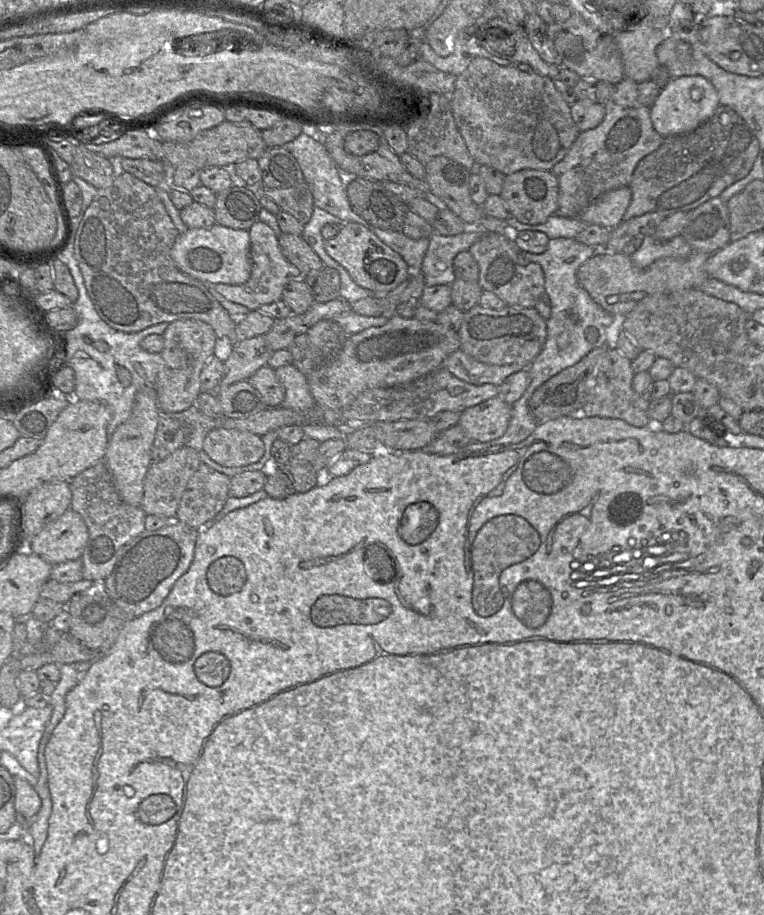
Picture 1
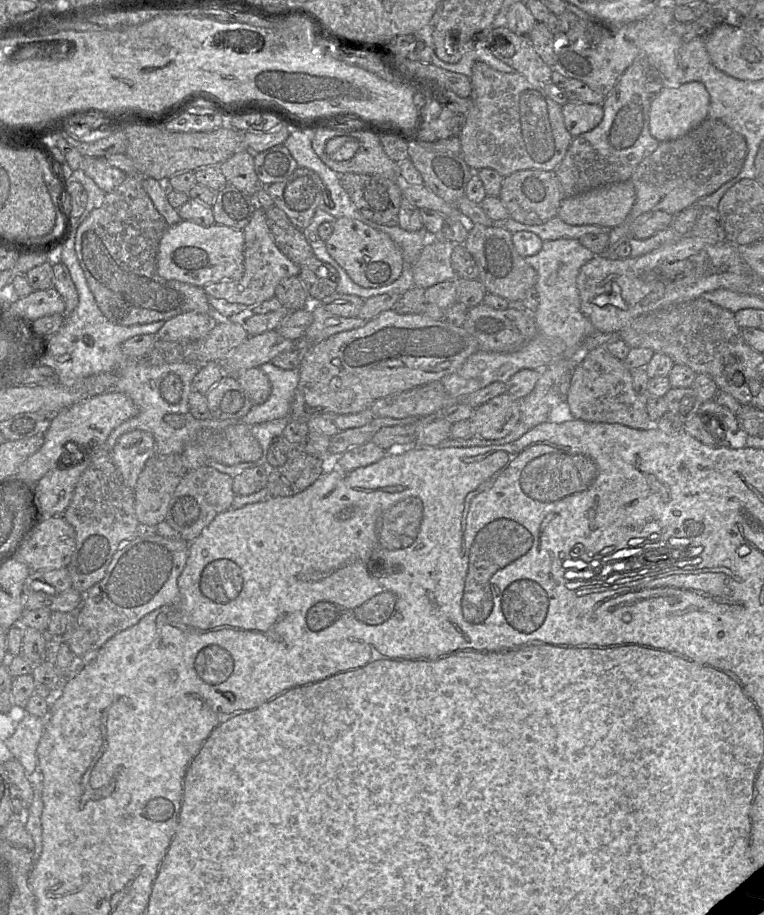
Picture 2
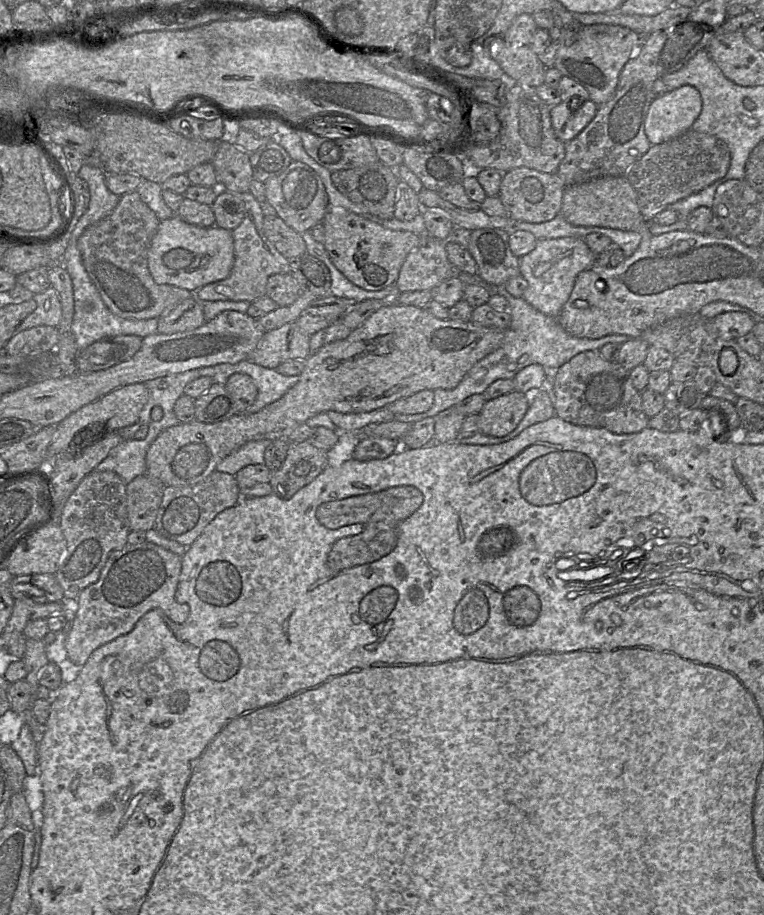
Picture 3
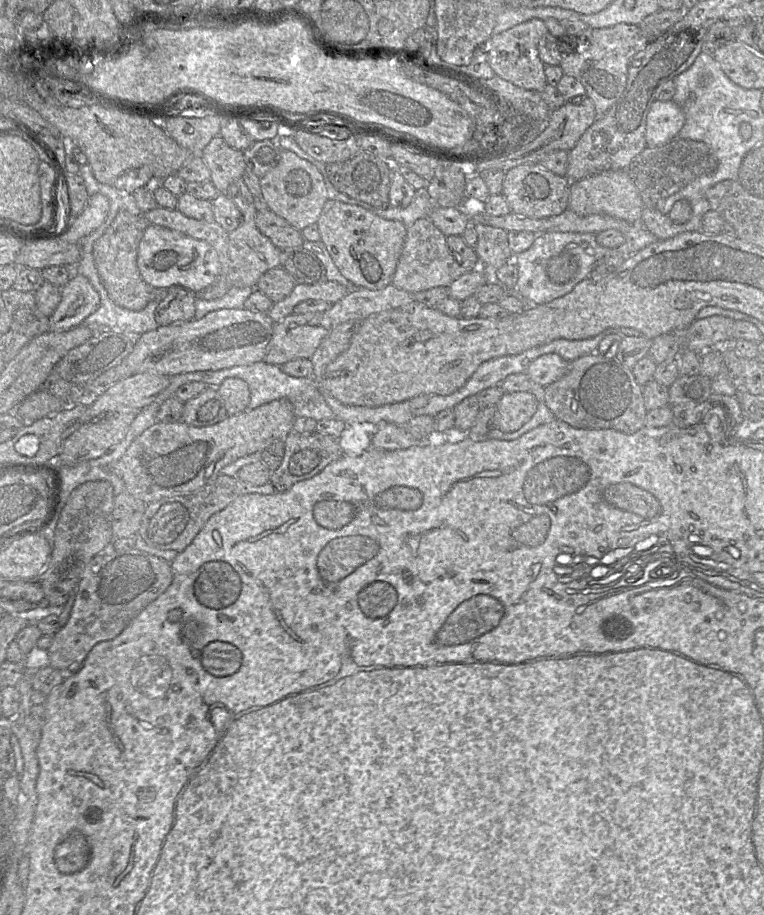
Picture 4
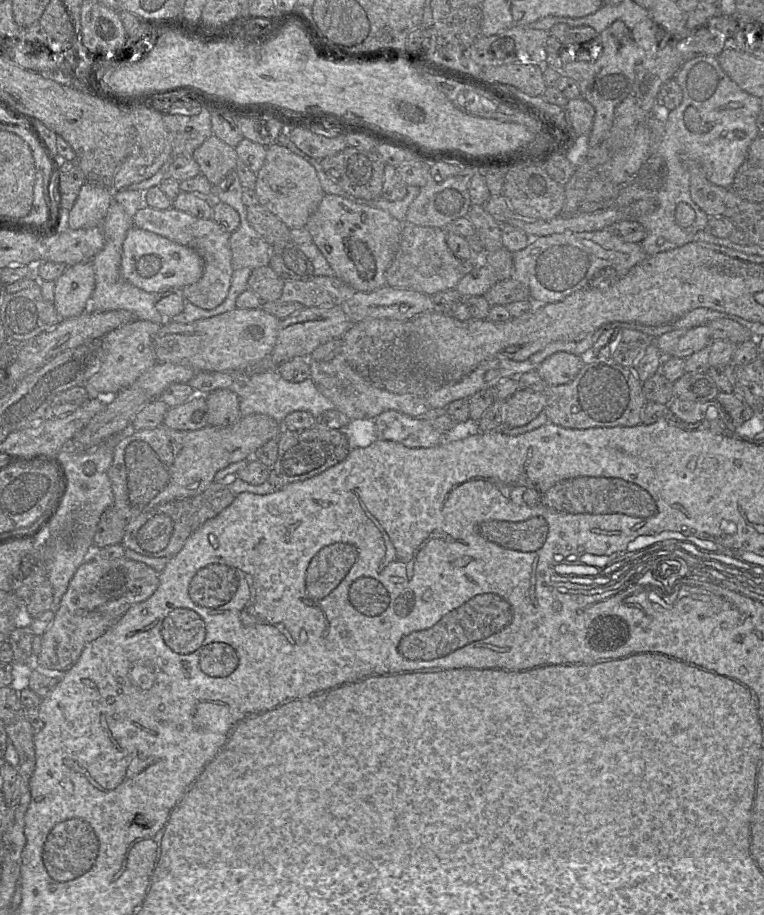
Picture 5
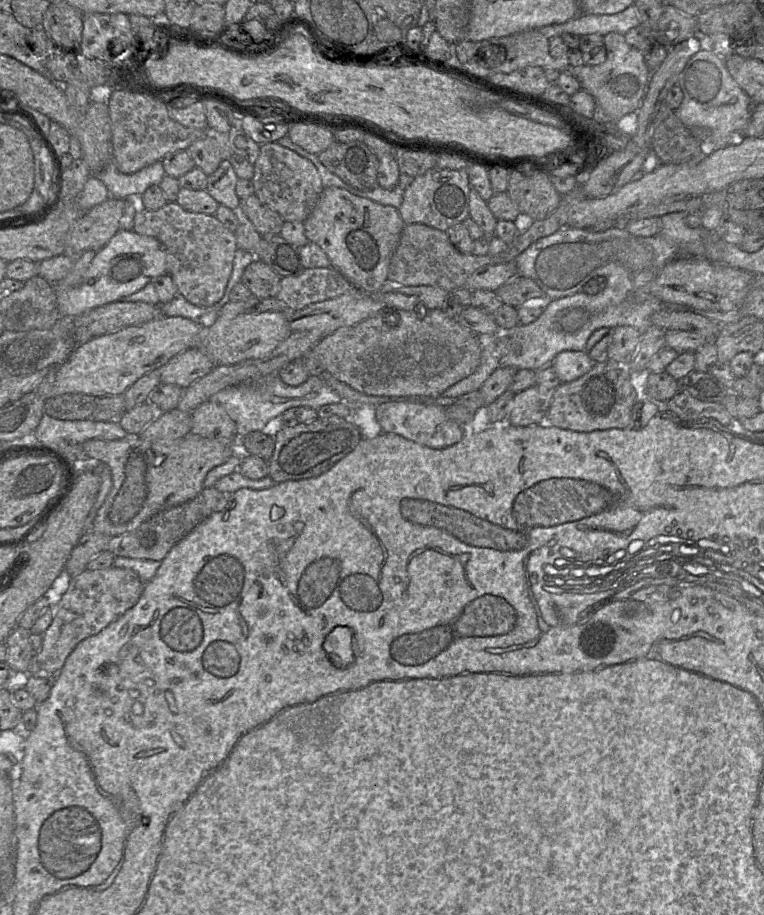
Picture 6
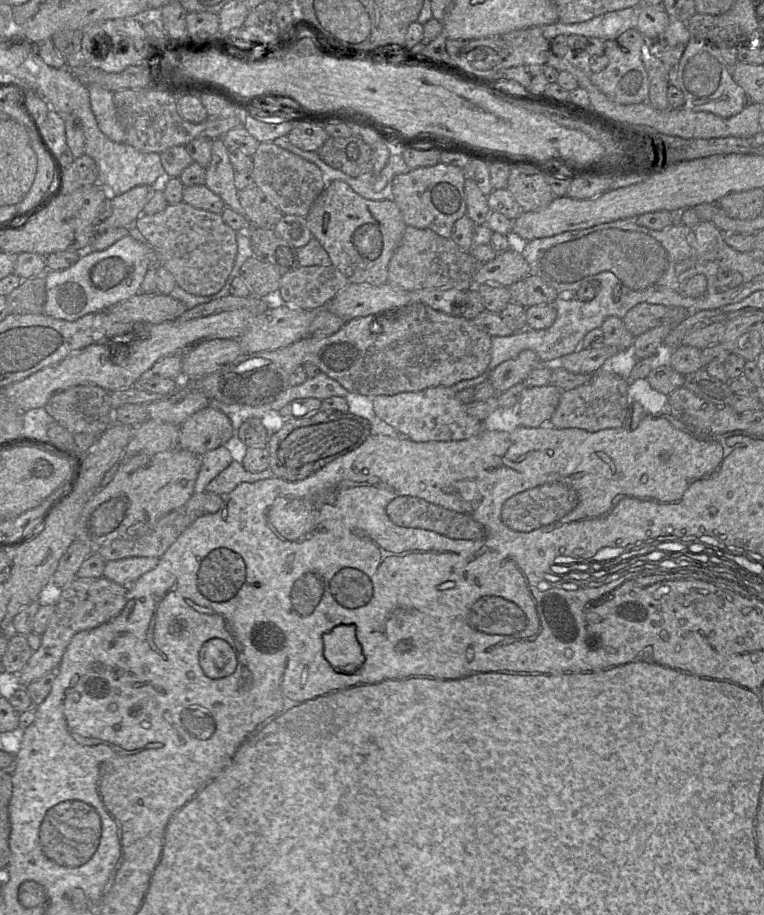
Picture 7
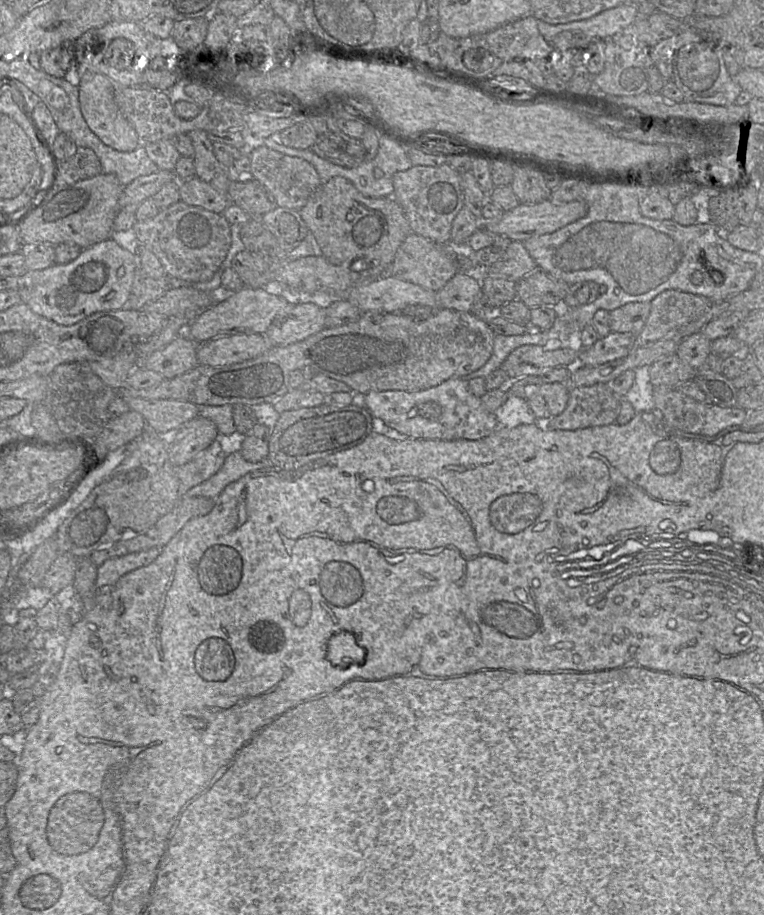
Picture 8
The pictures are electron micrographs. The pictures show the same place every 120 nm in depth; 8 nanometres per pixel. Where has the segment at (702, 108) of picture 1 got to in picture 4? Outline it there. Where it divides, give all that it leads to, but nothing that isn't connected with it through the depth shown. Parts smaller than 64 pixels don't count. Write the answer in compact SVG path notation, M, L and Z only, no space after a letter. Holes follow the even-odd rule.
M656 100L647 116L647 147L662 146L678 137L684 123L684 111L673 100Z

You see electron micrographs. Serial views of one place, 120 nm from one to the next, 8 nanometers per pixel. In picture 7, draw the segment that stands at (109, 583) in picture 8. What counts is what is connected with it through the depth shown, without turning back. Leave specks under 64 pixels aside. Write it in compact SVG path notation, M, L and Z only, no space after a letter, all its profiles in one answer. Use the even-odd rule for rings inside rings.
M127 557L106 561L103 576L123 586L130 586L144 573L154 569L158 557Z

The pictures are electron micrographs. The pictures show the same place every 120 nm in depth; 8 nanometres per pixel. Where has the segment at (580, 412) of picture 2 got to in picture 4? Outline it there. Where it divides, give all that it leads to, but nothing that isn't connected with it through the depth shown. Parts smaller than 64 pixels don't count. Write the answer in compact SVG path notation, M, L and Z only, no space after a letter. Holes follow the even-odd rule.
M596 352L572 361L563 377L537 390L555 419L574 428L614 429L634 433L645 426L647 411L643 386L637 382L631 369Z

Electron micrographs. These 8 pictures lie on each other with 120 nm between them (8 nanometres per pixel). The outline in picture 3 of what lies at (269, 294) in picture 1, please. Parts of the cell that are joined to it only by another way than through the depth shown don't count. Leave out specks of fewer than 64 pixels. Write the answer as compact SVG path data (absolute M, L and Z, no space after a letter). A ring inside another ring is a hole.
M248 191L242 193L245 204L245 217L241 224L232 230L234 243L234 265L231 274L224 280L203 286L195 296L206 301L253 301L266 296L268 278L274 274L290 273L290 261L268 241L263 233L264 214L261 204Z

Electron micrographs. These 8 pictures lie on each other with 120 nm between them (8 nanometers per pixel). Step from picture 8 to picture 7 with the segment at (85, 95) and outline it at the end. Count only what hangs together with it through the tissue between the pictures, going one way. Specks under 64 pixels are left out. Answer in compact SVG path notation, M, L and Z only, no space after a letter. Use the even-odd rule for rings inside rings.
M97 84L88 85L91 110L99 129L112 141L125 143L125 132L118 120L113 93Z

